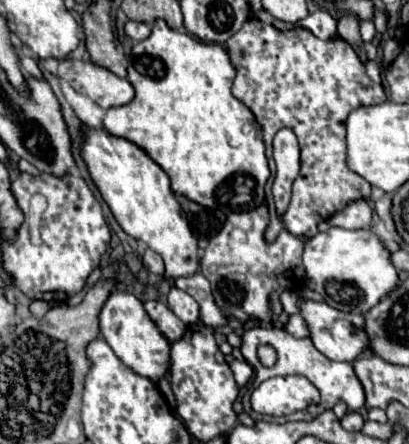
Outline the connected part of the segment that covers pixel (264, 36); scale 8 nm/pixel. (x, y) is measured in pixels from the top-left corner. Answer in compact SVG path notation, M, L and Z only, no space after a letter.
M248 19L238 33L234 33L226 41L226 51L230 55L230 63L236 69L236 79L232 85L232 93L238 101L242 101L256 117L264 131L264 143L266 143L266 155L270 159L270 169L274 173L272 163L272 131L278 129L292 129L300 141L300 149L308 149L308 163L300 167L300 175L294 181L292 187L292 201L288 211L278 217L274 209L274 201L268 195L268 211L270 211L270 223L266 227L264 239L266 243L272 243L282 229L288 229L294 235L314 237L318 233L318 223L326 221L332 213L344 209L350 201L356 199L370 199L370 183L362 179L358 173L350 171L346 165L346 119L350 111L362 105L376 105L386 101L386 95L382 87L374 85L372 79L366 75L362 61L354 53L354 49L344 43L344 39L330 39L322 41L314 37L308 29L296 29L296 31L278 31L272 25L260 23L258 19Z

